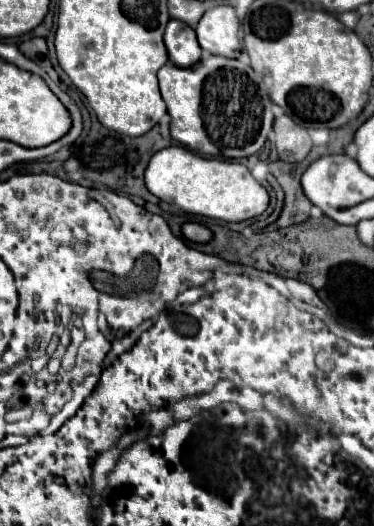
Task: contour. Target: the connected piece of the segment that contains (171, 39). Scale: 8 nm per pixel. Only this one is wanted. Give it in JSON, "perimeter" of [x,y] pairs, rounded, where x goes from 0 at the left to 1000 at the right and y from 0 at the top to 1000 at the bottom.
{"perimeter":[[[455,36],[444,63],[439,63],[439,82],[449,93],[449,108],[465,124],[503,127],[535,116],[540,93],[524,74],[524,59],[508,48],[492,48],[476,36]]]}

